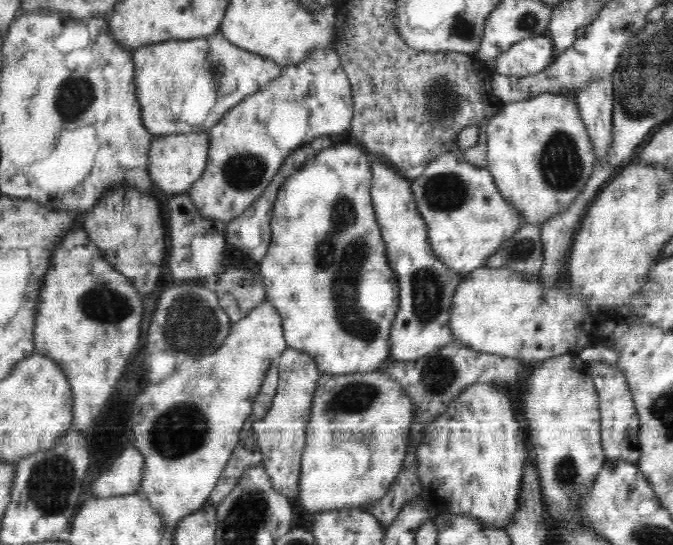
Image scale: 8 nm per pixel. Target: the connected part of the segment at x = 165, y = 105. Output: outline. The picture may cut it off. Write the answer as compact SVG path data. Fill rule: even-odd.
M220 32L199 39L172 39L138 47L133 52L133 60L134 84L142 111L142 123L154 137L192 131L208 132L235 104L262 90L271 80L280 76L283 69L268 57L237 48ZM202 70L208 70L214 78L214 106L208 110L204 122L190 125L176 118L172 108L172 90L176 86L186 85L188 80L194 78L193 74L198 74Z

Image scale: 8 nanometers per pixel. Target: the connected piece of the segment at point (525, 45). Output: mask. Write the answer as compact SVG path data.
M550 35L533 36L508 48L494 64L494 73L527 77L542 72L555 60L555 47Z

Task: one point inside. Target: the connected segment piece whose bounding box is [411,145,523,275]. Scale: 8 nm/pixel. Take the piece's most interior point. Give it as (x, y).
(468, 220)

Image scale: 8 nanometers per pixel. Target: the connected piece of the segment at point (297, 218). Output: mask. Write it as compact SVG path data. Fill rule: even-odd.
M348 142L326 148L284 180L270 215L271 243L260 262L259 273L265 287L265 300L272 303L282 318L286 344L308 353L325 374L377 371L390 358L390 330L399 310L398 304L382 310L374 310L372 306L364 308L360 304L360 290L368 288L368 276L372 278L372 286L374 282L378 282L378 286L388 286L386 282L390 282L392 294L386 294L392 302L399 300L397 274L389 266L372 207L371 180L371 156L360 146Z

